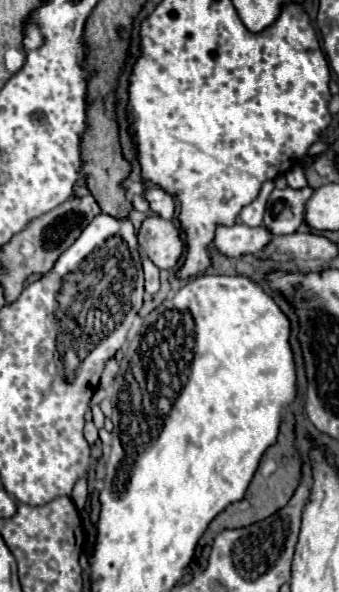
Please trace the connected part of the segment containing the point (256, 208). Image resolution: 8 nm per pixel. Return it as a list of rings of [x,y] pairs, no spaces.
[[[266,181],[260,189],[260,195],[250,203],[246,205],[242,211],[240,211],[240,219],[248,225],[248,227],[260,227],[262,225],[262,215],[264,215],[264,209],[266,209],[266,201],[268,201],[268,195],[272,193],[274,189],[274,183],[272,181]]]

